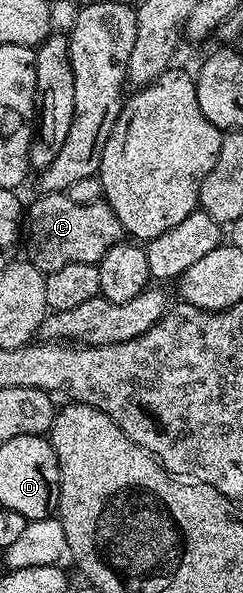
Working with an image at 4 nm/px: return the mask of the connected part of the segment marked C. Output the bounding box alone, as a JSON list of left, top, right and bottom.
[25,192,125,276]

